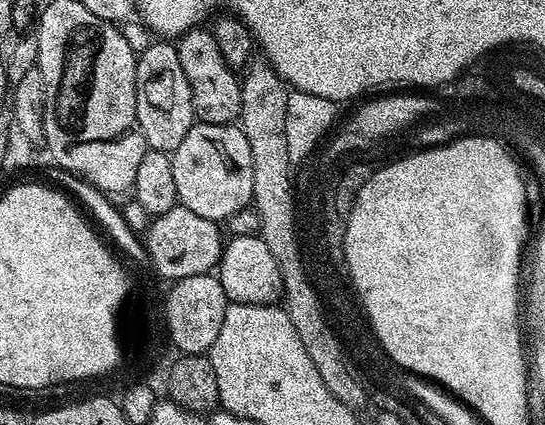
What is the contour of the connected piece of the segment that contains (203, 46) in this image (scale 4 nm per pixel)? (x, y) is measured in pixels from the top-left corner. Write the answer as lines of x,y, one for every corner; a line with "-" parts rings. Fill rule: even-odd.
195,26
180,36
175,46
179,65
183,65
183,73
187,73
187,85
191,85
194,116
203,123
232,124
241,115
241,79
238,72
223,61
223,53
219,53
212,30

